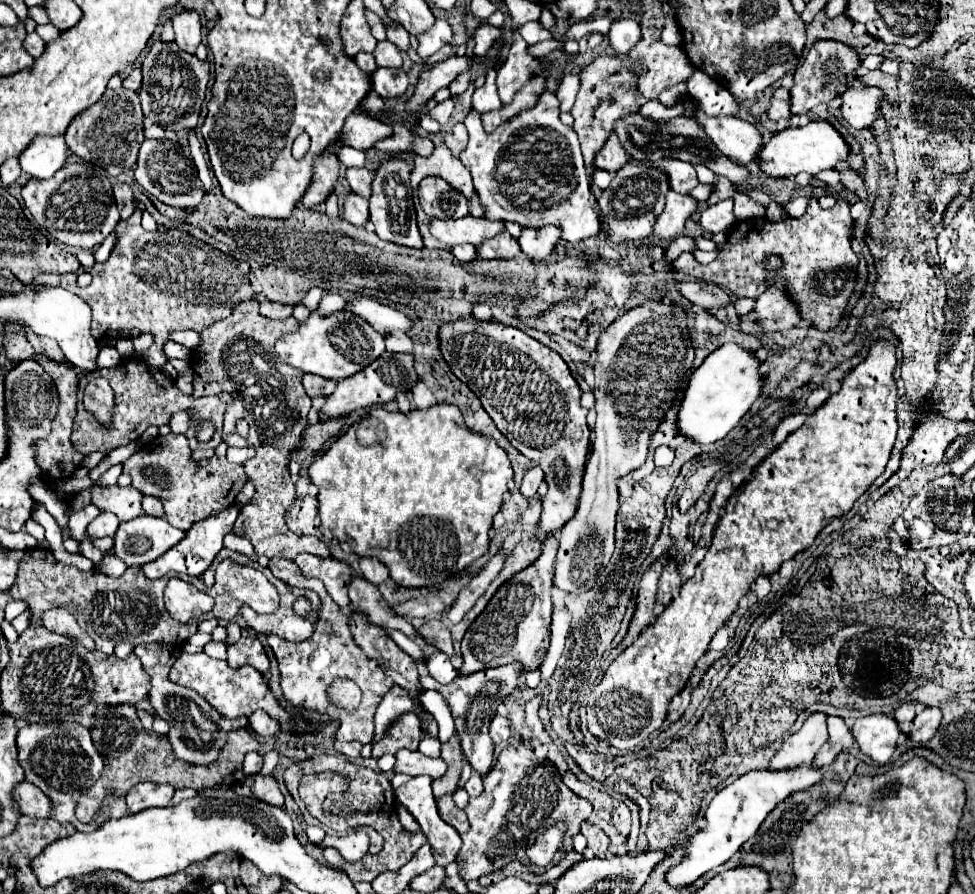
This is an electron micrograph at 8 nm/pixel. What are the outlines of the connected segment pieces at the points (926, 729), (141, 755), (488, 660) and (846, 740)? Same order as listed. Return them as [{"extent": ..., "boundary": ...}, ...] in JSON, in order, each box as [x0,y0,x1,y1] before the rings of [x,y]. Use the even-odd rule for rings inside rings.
[{"extent":[909,707,943,743],"boundary":[[[939,707],[921,709],[913,721],[913,731],[909,733],[909,737],[917,743],[927,743],[937,733],[941,719],[943,719],[943,713]]]},{"extent":[77,705,261,821],"boundary":[[[101,705],[99,707],[99,713],[97,713],[97,725],[91,729],[91,737],[93,737],[93,743],[97,747],[97,751],[101,755],[105,755],[105,773],[103,777],[91,787],[87,789],[81,797],[79,797],[79,803],[77,803],[77,817],[79,821],[93,821],[97,817],[97,811],[101,807],[101,803],[107,799],[107,795],[111,797],[125,797],[127,791],[141,783],[141,781],[151,781],[151,783],[169,783],[173,789],[185,789],[185,787],[191,787],[191,789],[203,789],[203,787],[213,787],[213,785],[219,785],[219,783],[225,783],[225,785],[235,785],[235,781],[243,781],[245,773],[243,773],[243,757],[245,753],[249,751],[259,751],[261,743],[251,735],[249,729],[239,729],[239,731],[233,731],[229,733],[227,737],[227,745],[223,747],[223,751],[219,753],[219,759],[213,763],[213,765],[207,765],[207,767],[193,767],[193,765],[187,765],[179,759],[175,759],[173,755],[173,749],[169,745],[169,739],[167,735],[159,735],[155,731],[145,731],[139,723],[139,717],[135,713],[135,707],[127,707],[127,705]]]},{"extent":[459,535,557,675],"boundary":[[[553,535],[545,537],[537,561],[533,561],[521,573],[515,573],[515,575],[537,575],[537,595],[531,585],[513,579],[509,579],[497,589],[497,593],[487,603],[485,611],[473,621],[473,627],[467,629],[461,641],[461,655],[465,661],[459,669],[459,675],[471,675],[475,671],[507,665],[513,661],[523,663],[525,669],[535,669],[539,665],[537,649],[541,647],[547,649],[551,637],[549,625],[551,625],[551,609],[553,609],[551,589],[555,577],[555,555],[557,555],[557,539]]]},{"extent":[815,717,855,767],"boundary":[[[827,717],[827,727],[829,727],[829,741],[827,745],[823,745],[819,749],[819,753],[815,755],[815,765],[819,767],[827,767],[831,765],[831,761],[843,751],[855,745],[851,727],[847,725],[847,721],[843,717]]]}]

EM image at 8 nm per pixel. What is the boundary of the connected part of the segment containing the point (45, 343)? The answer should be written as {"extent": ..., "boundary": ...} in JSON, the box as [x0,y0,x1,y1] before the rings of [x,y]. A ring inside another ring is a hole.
{"extent":[25,329,67,363],"boundary":[[[25,329],[25,333],[27,333],[27,339],[29,339],[29,343],[33,345],[33,349],[35,349],[35,353],[37,355],[43,355],[43,357],[51,357],[53,361],[59,361],[59,363],[67,363],[67,359],[63,357],[63,351],[59,349],[59,345],[55,343],[55,341],[51,341],[51,339],[47,339],[47,337],[39,337],[39,335],[35,335],[33,331],[29,331],[29,329]]]}

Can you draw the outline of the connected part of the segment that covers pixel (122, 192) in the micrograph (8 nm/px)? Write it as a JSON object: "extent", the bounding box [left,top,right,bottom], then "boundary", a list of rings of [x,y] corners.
{"extent":[113,183,133,209],"boundary":[[[127,183],[113,185],[113,193],[115,193],[115,203],[119,207],[127,205],[127,209],[131,209],[131,205],[133,205],[133,191],[131,191],[131,187]]]}

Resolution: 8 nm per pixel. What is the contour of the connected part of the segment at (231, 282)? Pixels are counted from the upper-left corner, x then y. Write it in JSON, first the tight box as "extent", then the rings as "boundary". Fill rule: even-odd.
{"extent":[31,209,257,395],"boundary":[[[135,209],[129,219],[121,219],[115,225],[117,243],[106,262],[95,263],[96,266],[93,268],[81,268],[77,272],[62,275],[41,273],[33,279],[31,285],[61,286],[81,295],[93,309],[91,333],[95,339],[133,339],[141,333],[151,333],[155,341],[153,347],[149,347],[143,353],[143,357],[149,361],[149,365],[157,369],[161,369],[165,363],[171,363],[179,373],[177,377],[179,391],[185,395],[193,395],[193,372],[189,362],[169,359],[163,353],[163,347],[169,341],[169,333],[183,329],[201,331],[205,327],[211,327],[215,321],[229,317],[235,305],[239,305],[239,301],[257,299],[257,293],[251,289],[247,277],[249,265],[225,255],[223,251],[195,239],[193,235],[181,229],[169,229],[165,233],[145,231],[139,219],[141,213],[139,209]],[[85,271],[92,275],[92,282],[89,287],[81,289],[77,287],[76,279]],[[181,297],[217,299],[217,311],[193,311],[193,313],[189,311],[189,317],[185,313],[185,319],[181,319],[181,323],[177,321],[177,327],[145,327],[151,321],[163,319],[159,315],[167,315],[167,307],[171,309],[171,301],[175,307],[175,301],[179,301]]]}

